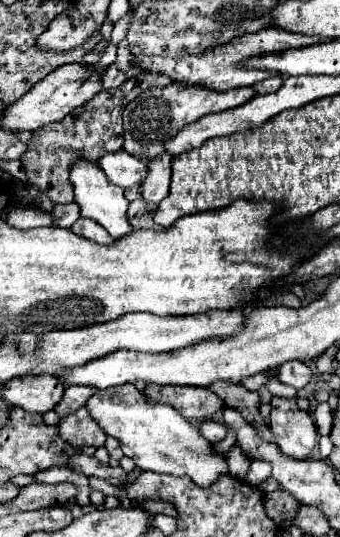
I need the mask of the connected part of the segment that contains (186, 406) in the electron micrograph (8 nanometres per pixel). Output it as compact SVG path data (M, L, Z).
M147 384L143 390L151 402L171 404L183 418L211 418L223 408L225 402L209 388L195 386L157 386Z

